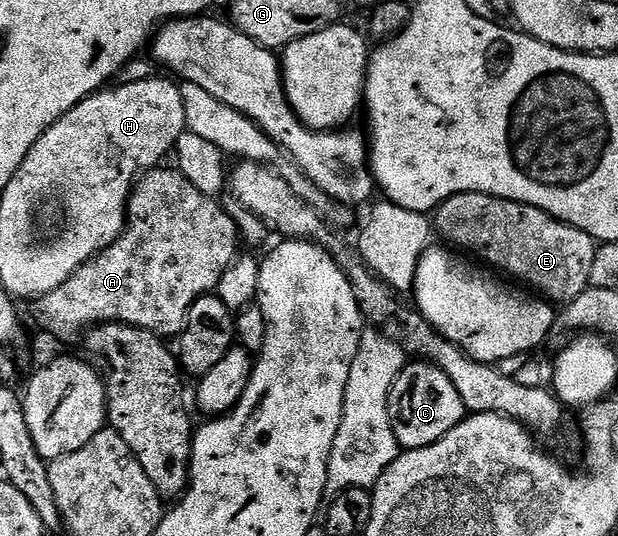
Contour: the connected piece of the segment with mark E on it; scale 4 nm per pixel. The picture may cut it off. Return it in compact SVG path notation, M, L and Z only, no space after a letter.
M462 193L450 197L441 207L436 208L434 231L439 238L441 235L445 239L441 240L449 248L459 249L497 272L505 271L505 273L500 272L505 276L513 275L513 277L508 277L515 280L517 284L527 285L537 296L543 297L553 305L572 303L575 299L577 302L592 286L592 270L598 246L596 240L590 237L590 233L586 233L582 229L574 229L570 225L550 217L542 209L534 209L530 205L506 201L486 193Z

